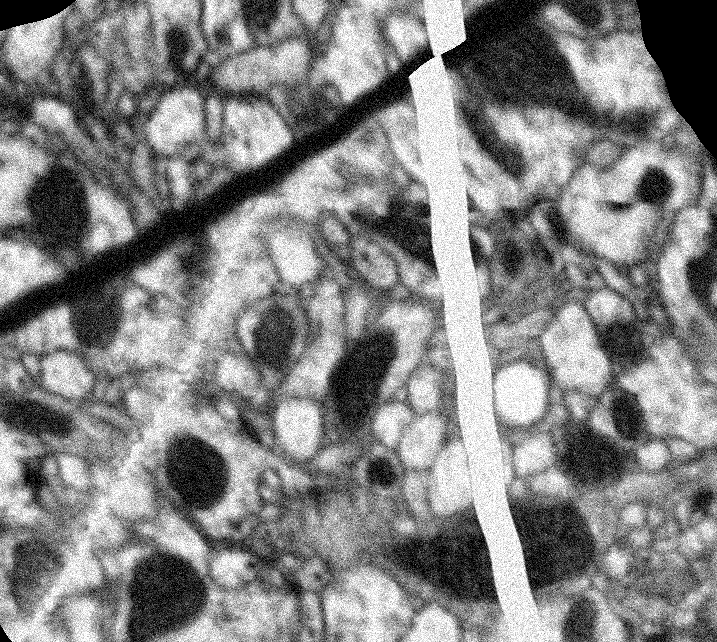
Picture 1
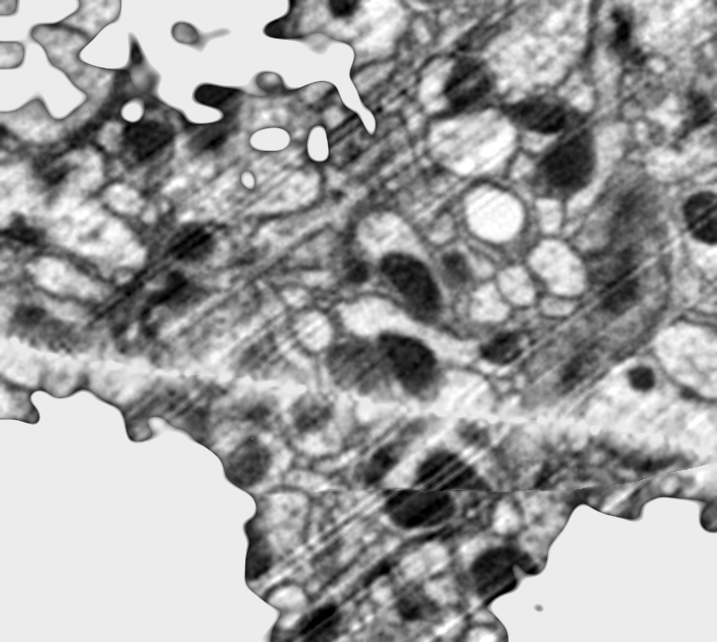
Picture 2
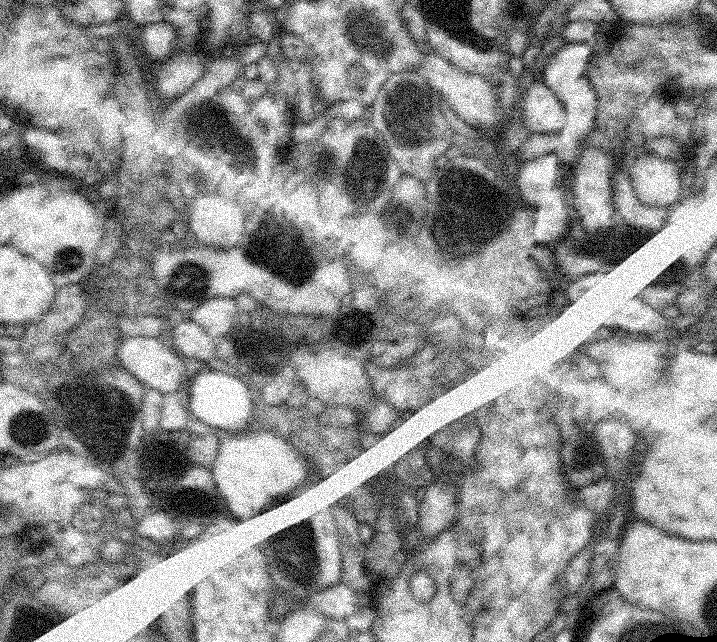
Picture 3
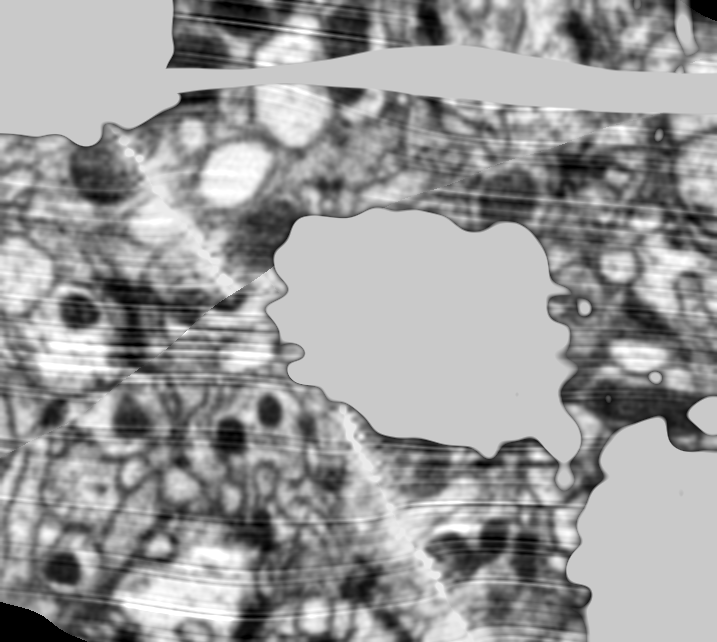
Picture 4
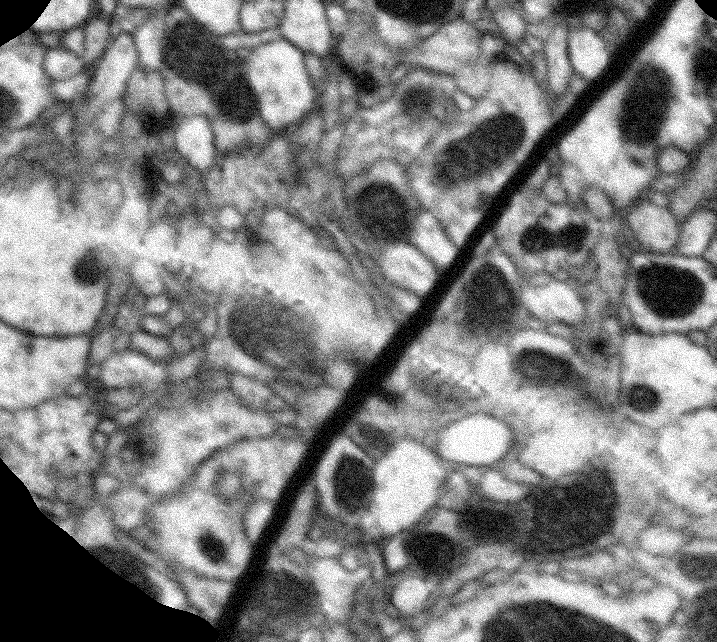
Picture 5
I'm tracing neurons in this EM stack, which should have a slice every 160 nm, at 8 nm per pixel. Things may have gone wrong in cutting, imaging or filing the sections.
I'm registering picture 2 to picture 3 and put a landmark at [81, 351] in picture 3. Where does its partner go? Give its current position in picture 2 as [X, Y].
[642, 293]

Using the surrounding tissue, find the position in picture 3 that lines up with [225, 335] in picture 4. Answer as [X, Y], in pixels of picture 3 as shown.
[180, 230]

